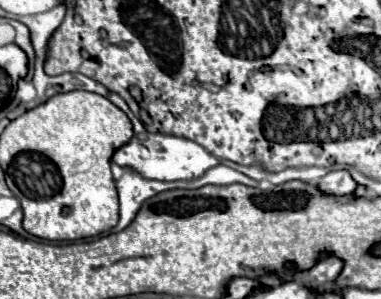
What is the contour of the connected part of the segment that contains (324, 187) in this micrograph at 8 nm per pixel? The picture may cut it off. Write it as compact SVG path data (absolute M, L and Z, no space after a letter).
M332 171L318 181L318 191L324 195L350 195L358 185L348 171Z

